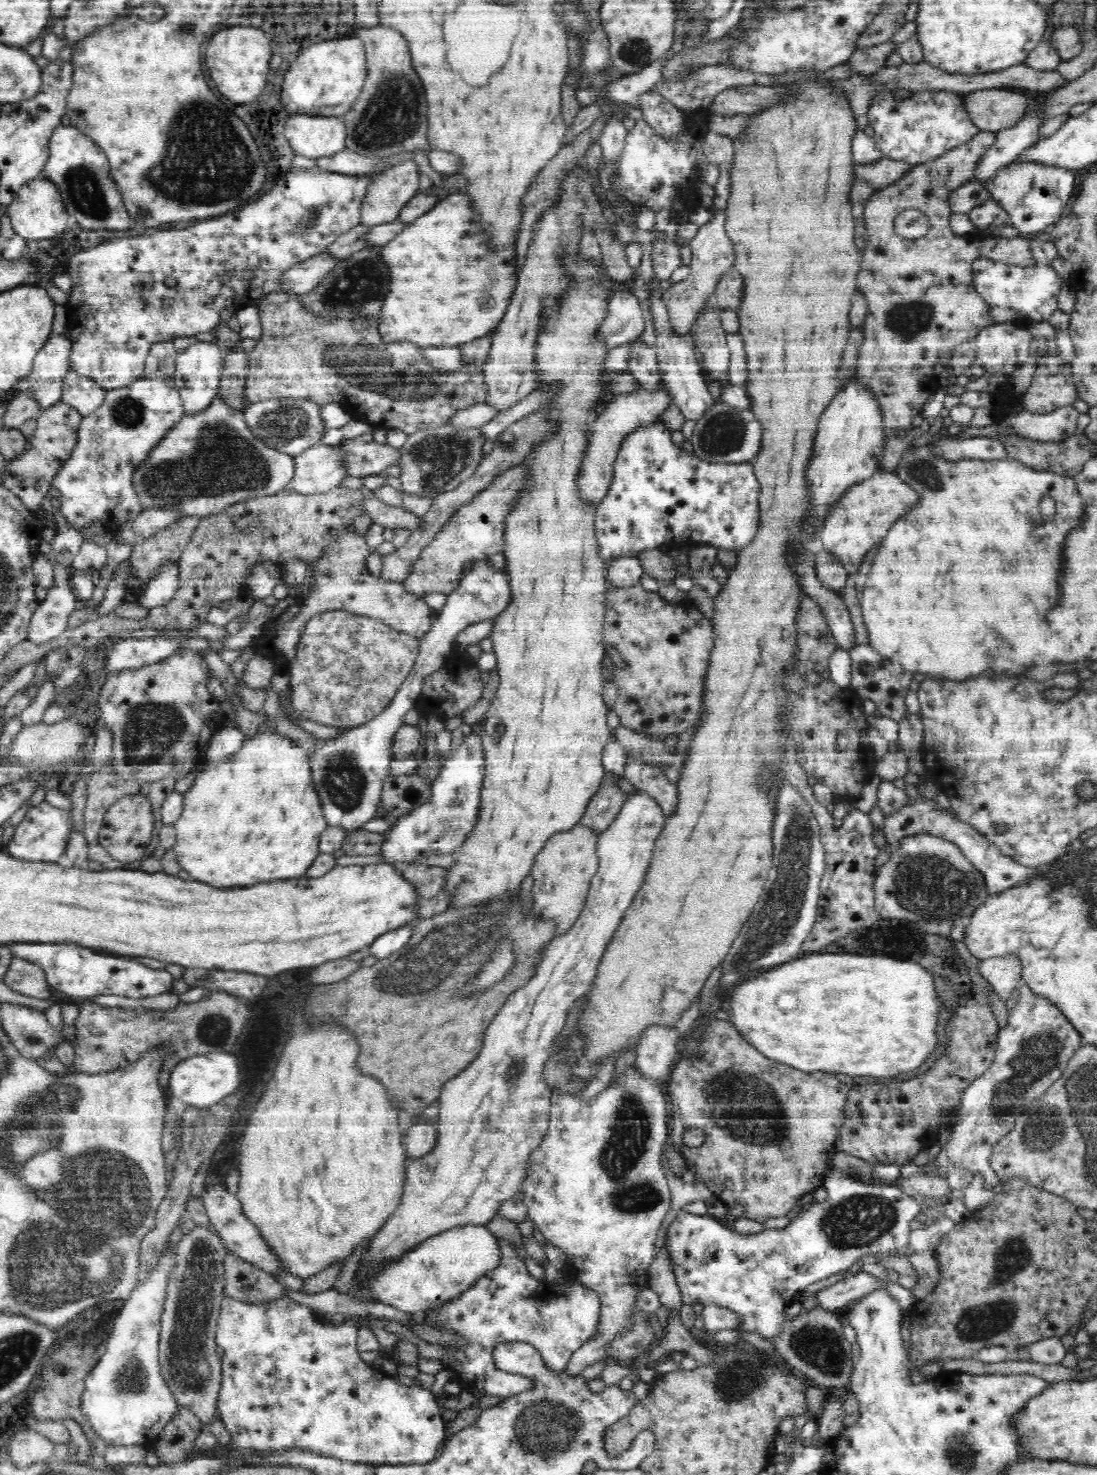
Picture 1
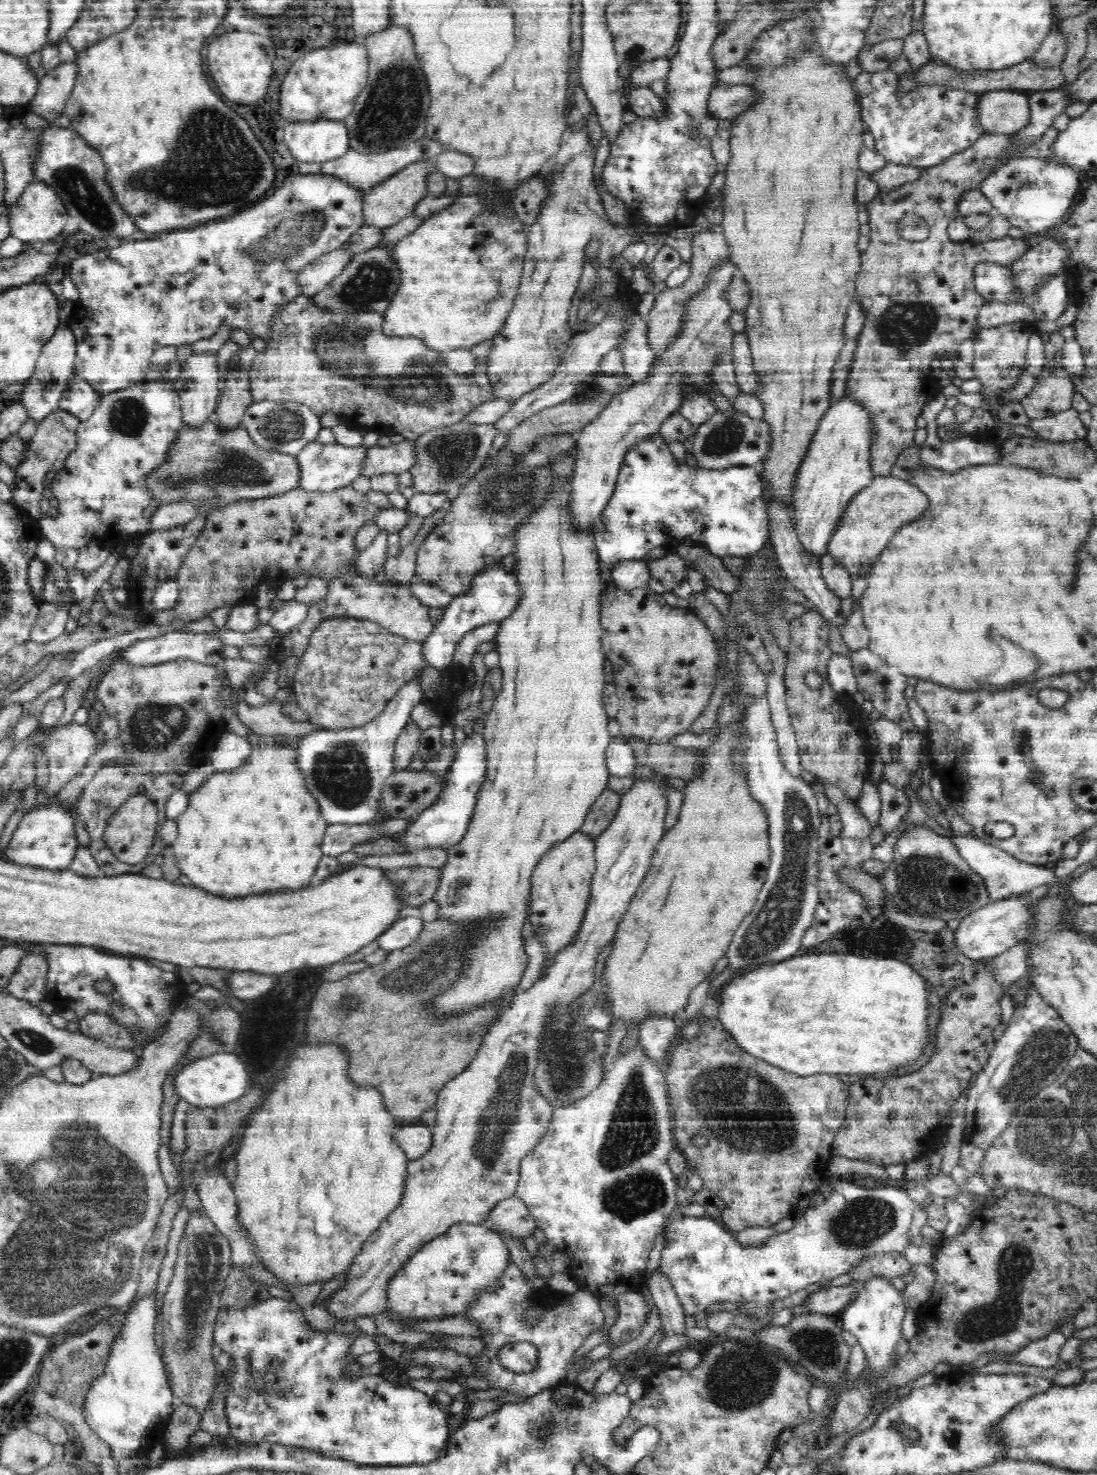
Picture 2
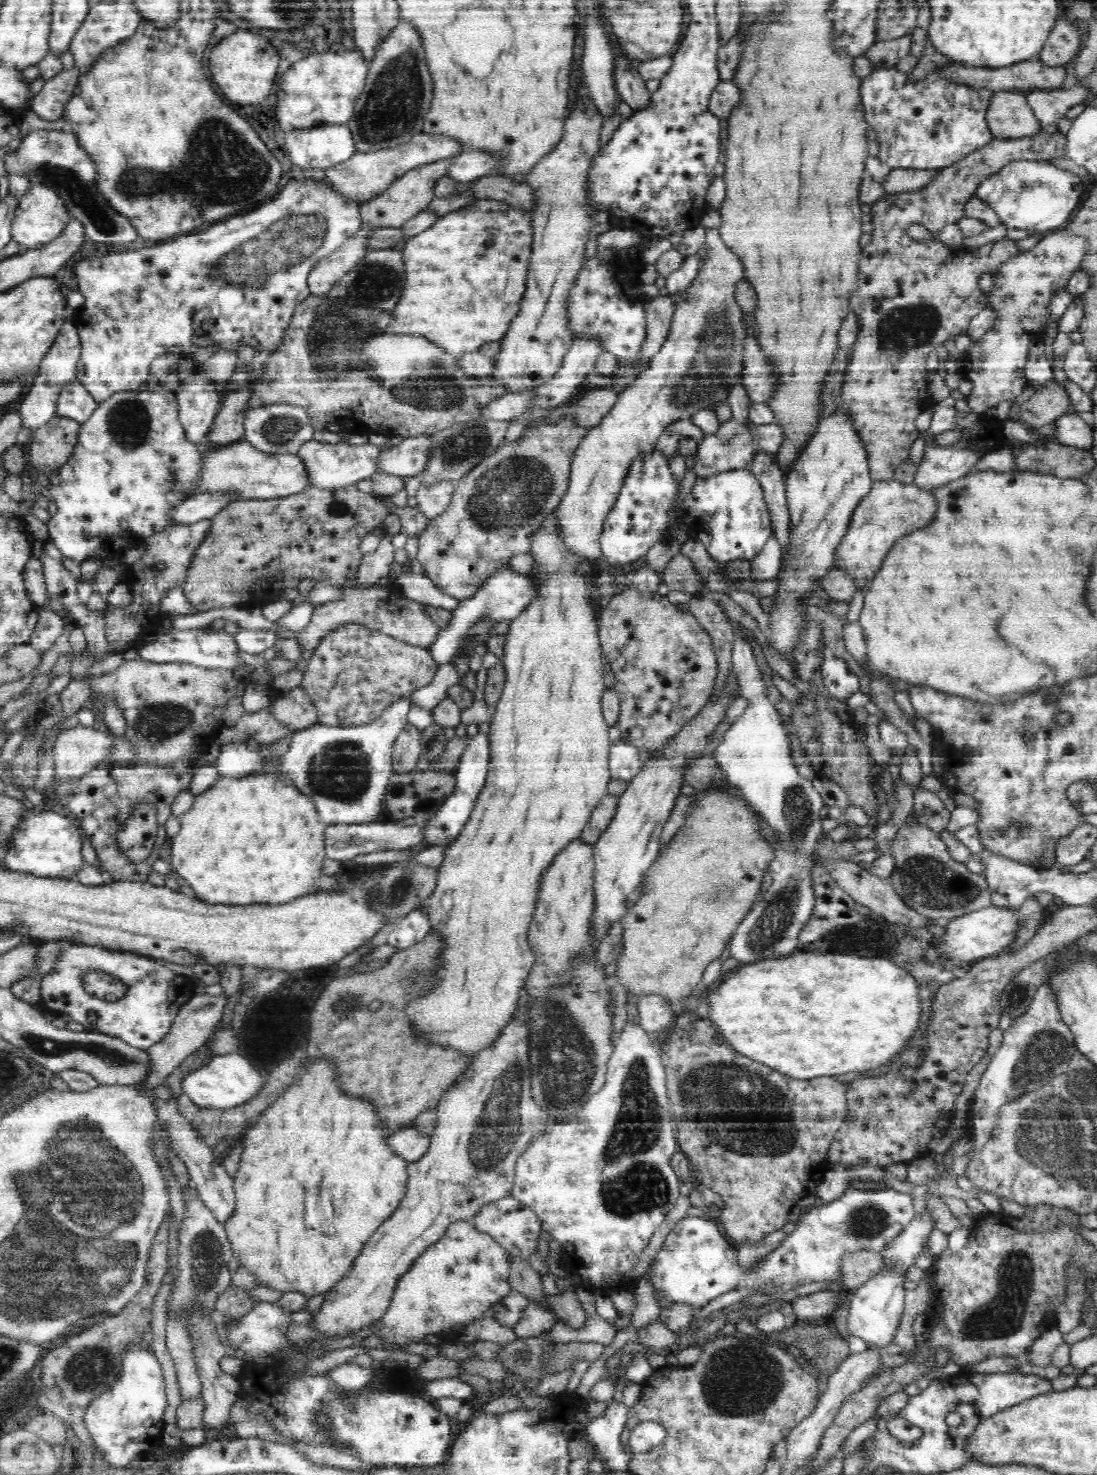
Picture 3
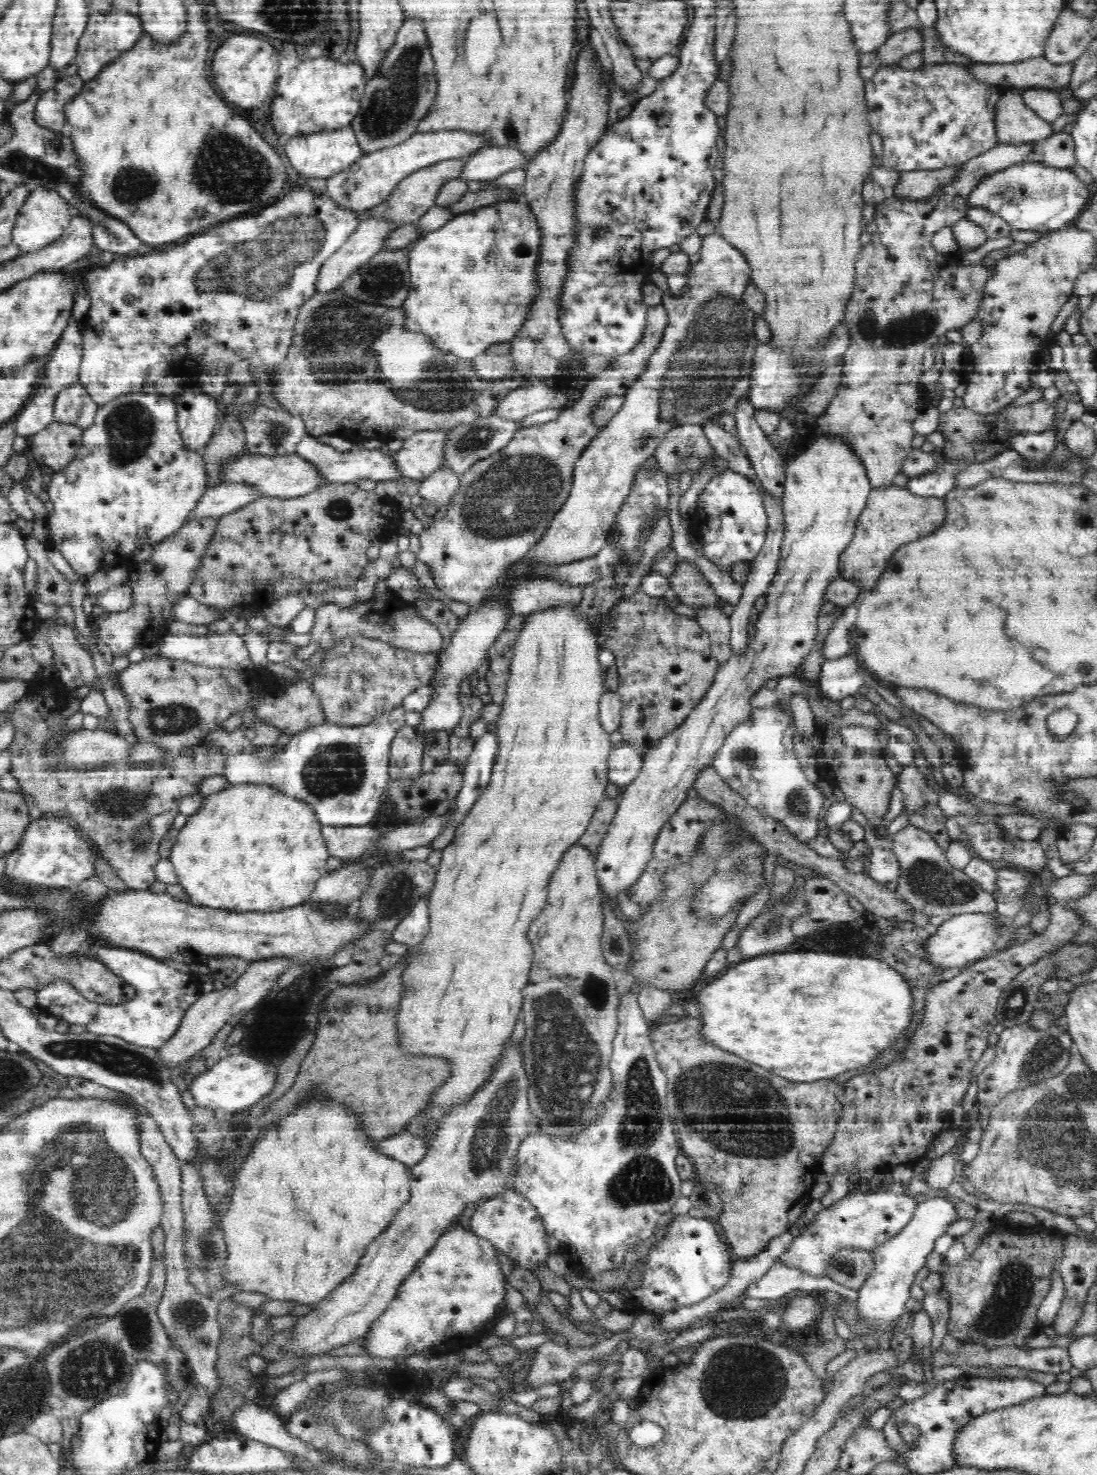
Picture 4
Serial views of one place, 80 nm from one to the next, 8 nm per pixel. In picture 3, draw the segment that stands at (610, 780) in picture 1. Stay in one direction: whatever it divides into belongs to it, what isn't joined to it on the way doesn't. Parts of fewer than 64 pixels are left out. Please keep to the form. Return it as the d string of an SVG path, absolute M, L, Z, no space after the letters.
M606 793L594 807L592 816L587 820L586 826L582 829L579 838L593 846L612 822L612 818L617 812L618 803L618 796Z

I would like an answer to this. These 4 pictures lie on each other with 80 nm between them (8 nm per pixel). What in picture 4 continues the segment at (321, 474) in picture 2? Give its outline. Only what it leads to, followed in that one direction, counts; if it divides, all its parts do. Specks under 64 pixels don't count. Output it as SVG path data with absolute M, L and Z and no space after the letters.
M313 435L304 436L298 443L296 452L312 464L315 464L322 474L322 480L326 480L327 484L356 483L362 478L370 478L375 482L379 480L397 481L403 479L403 474L395 468L395 460L390 454L385 454L380 449L372 449L363 447L362 449L350 449L346 451L336 450L335 447L327 445L319 441Z

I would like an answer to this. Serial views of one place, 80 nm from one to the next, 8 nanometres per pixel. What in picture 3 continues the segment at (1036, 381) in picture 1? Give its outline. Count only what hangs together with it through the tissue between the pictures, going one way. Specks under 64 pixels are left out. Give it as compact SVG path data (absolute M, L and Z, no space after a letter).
M1052 379L1046 386L1035 386L1034 395L1020 405L1024 422L1032 426L1044 426L1068 412L1070 397L1056 380Z

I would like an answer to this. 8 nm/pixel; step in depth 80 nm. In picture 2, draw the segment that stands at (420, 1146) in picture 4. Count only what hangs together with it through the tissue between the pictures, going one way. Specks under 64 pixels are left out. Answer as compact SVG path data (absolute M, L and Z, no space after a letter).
M418 1123L404 1124L394 1133L394 1141L406 1153L408 1160L416 1160L424 1156L433 1144L433 1130L429 1126Z

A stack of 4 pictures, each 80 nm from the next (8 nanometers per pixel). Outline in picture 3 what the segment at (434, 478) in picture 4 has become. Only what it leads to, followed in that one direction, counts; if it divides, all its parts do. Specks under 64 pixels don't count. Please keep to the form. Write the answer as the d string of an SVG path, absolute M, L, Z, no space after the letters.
M440 482L432 486L420 486L415 494L417 510L428 519L434 520L443 514L451 503L456 482Z

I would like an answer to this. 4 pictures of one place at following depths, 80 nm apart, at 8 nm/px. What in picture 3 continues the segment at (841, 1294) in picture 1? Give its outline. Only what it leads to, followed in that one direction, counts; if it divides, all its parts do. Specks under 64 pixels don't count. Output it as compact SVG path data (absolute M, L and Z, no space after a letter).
M834 1290L818 1291L796 1298L793 1301L794 1318L800 1321L816 1321L830 1317L838 1307L840 1293Z

